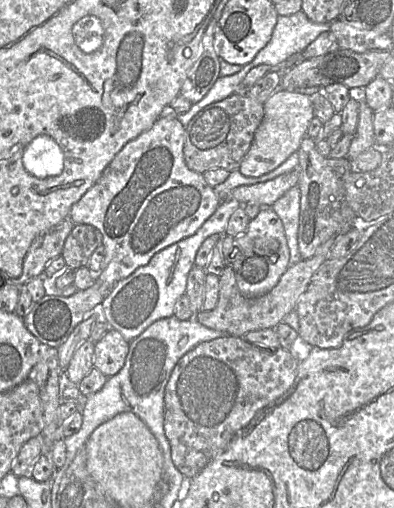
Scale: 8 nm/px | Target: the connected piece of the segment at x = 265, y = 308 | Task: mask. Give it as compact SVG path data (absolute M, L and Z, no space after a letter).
M337 237L329 239L317 248L312 257L301 260L295 265L290 265L277 285L268 293L258 297L244 296L237 287L232 267L226 266L219 276L219 296L215 308L211 311L199 311L195 314L194 319L207 328L235 337L243 337L251 331L273 329L283 321L288 313L295 309L299 298L307 290L312 277L328 259L336 241Z

